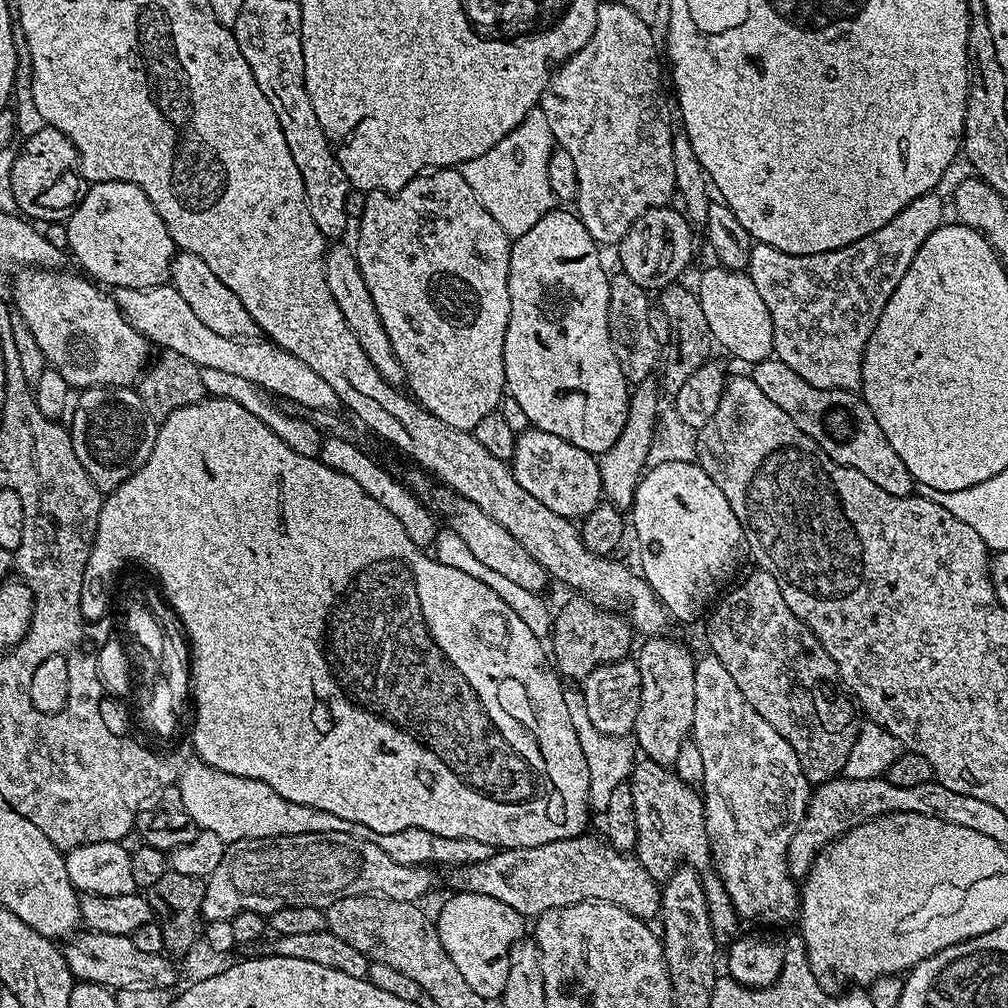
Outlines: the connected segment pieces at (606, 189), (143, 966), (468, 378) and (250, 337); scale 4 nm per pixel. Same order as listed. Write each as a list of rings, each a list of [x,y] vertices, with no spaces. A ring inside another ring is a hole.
[[[623,2],[611,4],[609,3],[601,11],[594,34],[590,38],[590,42],[586,42],[584,49],[574,53],[569,60],[563,61],[562,66],[555,69],[552,79],[548,81],[548,89],[544,91],[544,97],[538,105],[539,111],[546,114],[546,122],[550,122],[553,141],[559,147],[564,148],[566,154],[570,154],[570,158],[574,162],[574,170],[578,170],[578,194],[576,195],[574,211],[586,226],[589,234],[595,238],[597,245],[600,246],[605,246],[604,244],[618,245],[640,215],[645,214],[651,208],[667,205],[671,201],[668,199],[674,196],[676,192],[676,179],[674,178],[676,167],[674,166],[674,150],[672,149],[674,135],[672,120],[674,124],[674,116],[673,113],[672,116],[668,113],[668,100],[664,97],[663,86],[660,85],[660,64],[662,68],[662,60],[661,57],[660,60],[656,57],[656,40],[652,37],[653,29],[642,22]]]
[[[93,930],[82,932],[73,935],[65,943],[69,944],[63,945],[62,948],[66,962],[77,981],[85,984],[101,984],[104,988],[113,990],[137,986],[167,989],[173,987],[172,983],[175,982],[176,976],[178,977],[178,972],[167,955],[138,950],[131,936],[119,936]]]
[[[456,168],[429,170],[415,176],[397,192],[370,192],[363,199],[364,213],[360,216],[360,233],[357,234],[356,246],[354,245],[355,258],[366,284],[366,290],[370,292],[374,310],[386,332],[386,338],[390,340],[390,346],[404,371],[407,391],[411,393],[417,404],[422,405],[442,422],[446,422],[447,426],[464,431],[473,430],[486,414],[500,408],[501,400],[506,395],[504,343],[506,326],[510,322],[510,286],[508,285],[512,253],[510,237],[504,233],[502,226],[498,226],[498,222],[494,222],[494,218],[490,218],[490,214],[486,214],[482,202],[478,202],[474,190],[466,186],[462,174]]]
[[[177,251],[172,258],[168,279],[170,287],[182,294],[182,299],[190,306],[190,310],[194,310],[196,317],[209,330],[222,334],[222,338],[252,342],[261,335],[261,328],[254,322],[254,318],[250,318],[250,310],[242,306],[238,294],[234,294],[234,290],[230,290],[230,286],[226,286],[226,282],[222,282],[222,278],[218,278],[218,274],[214,274],[214,270],[210,270],[210,266],[198,258],[198,254]]]

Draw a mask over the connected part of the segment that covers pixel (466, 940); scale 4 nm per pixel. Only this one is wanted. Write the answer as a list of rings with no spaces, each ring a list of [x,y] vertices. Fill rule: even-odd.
[[[457,892],[449,897],[440,913],[434,916],[438,938],[442,938],[446,954],[450,954],[462,978],[466,978],[470,990],[483,1000],[499,1001],[510,974],[513,949],[525,939],[525,917],[520,916],[518,910],[510,910],[510,906],[498,902],[498,898],[486,898],[486,894]]]

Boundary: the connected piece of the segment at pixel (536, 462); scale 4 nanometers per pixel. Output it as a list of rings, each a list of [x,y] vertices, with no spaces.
[[[529,426],[517,435],[510,467],[519,486],[561,517],[581,519],[601,501],[601,476],[595,455],[558,438],[558,434]]]

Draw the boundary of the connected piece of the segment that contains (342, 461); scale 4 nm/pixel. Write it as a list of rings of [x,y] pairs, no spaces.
[[[332,436],[329,440],[328,437],[321,439],[318,459],[330,470],[336,470],[338,474],[344,474],[346,478],[352,478],[366,494],[370,494],[370,498],[374,498],[374,502],[386,506],[386,510],[390,510],[390,514],[394,514],[394,518],[398,518],[398,522],[402,522],[402,526],[406,530],[406,534],[410,534],[410,542],[414,542],[414,546],[425,550],[433,547],[438,533],[437,517],[431,511],[426,512],[420,505],[423,503],[409,489],[408,493],[378,461],[367,456],[358,445],[351,444],[350,441],[343,440],[340,436]]]

